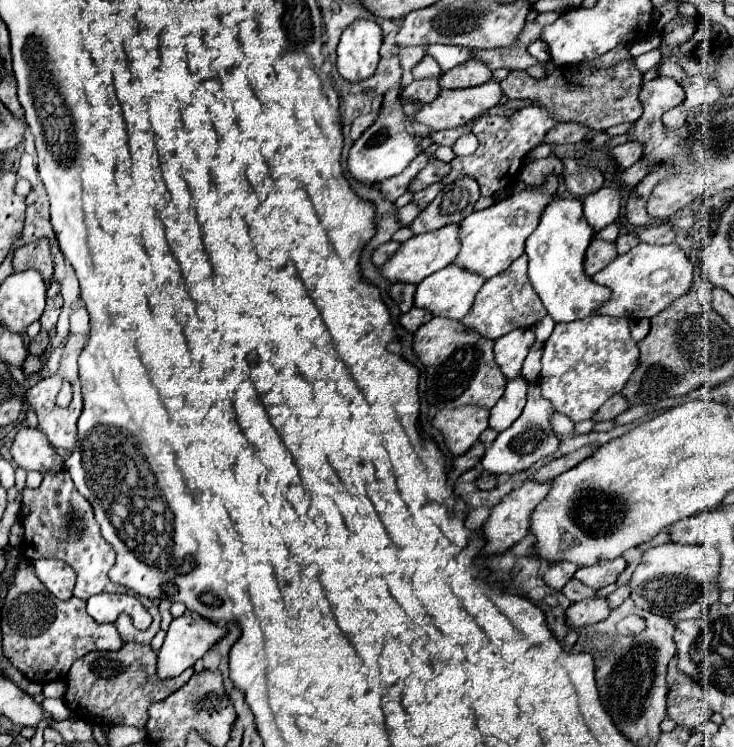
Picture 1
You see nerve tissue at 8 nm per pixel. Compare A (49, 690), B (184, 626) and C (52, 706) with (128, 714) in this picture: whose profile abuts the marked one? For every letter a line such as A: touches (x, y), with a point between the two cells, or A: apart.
A: touches (66, 689)
B: touches (167, 678)
C: touches (67, 706)

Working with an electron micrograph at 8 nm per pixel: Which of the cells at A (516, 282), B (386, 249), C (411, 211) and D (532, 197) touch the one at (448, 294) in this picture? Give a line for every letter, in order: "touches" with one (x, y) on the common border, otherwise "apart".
A: touches (474, 301)
B: apart
C: apart
D: touches (470, 270)

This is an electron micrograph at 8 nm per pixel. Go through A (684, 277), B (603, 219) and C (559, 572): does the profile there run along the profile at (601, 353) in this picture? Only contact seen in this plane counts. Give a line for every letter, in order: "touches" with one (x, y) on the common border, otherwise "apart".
A: touches (615, 316)
B: apart
C: apart

